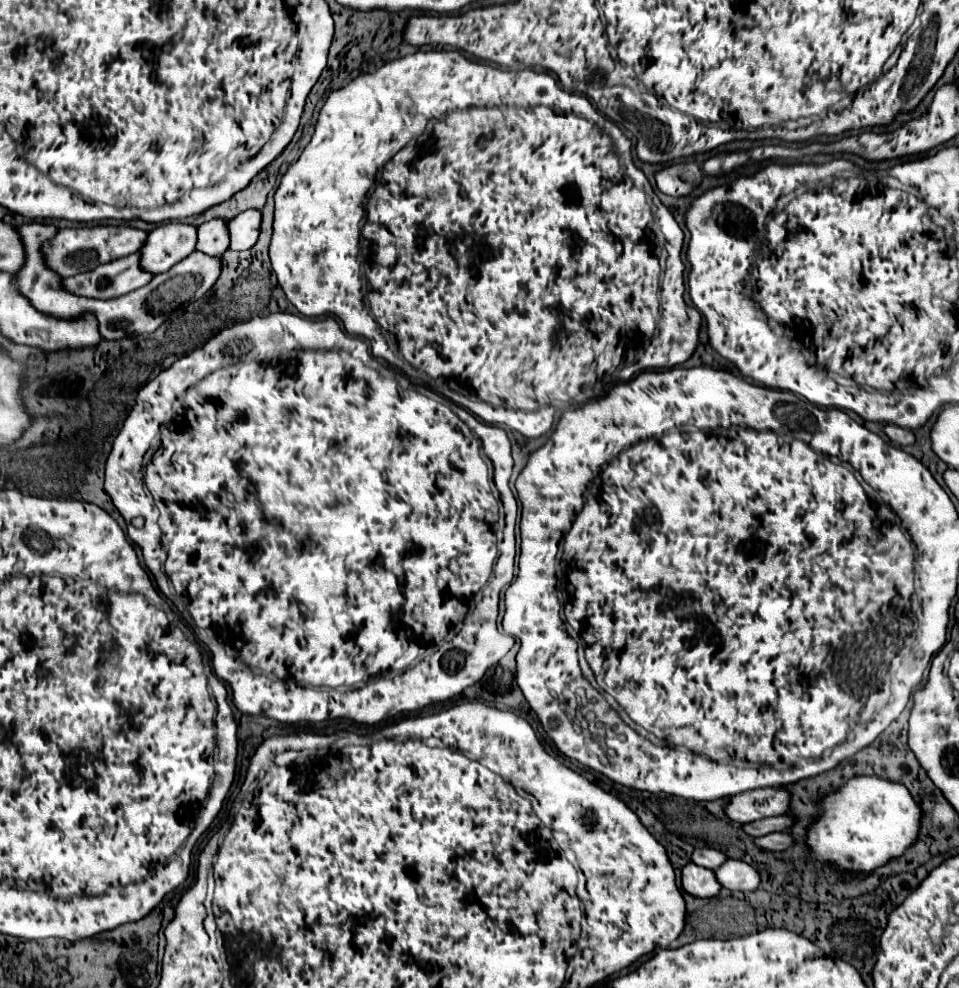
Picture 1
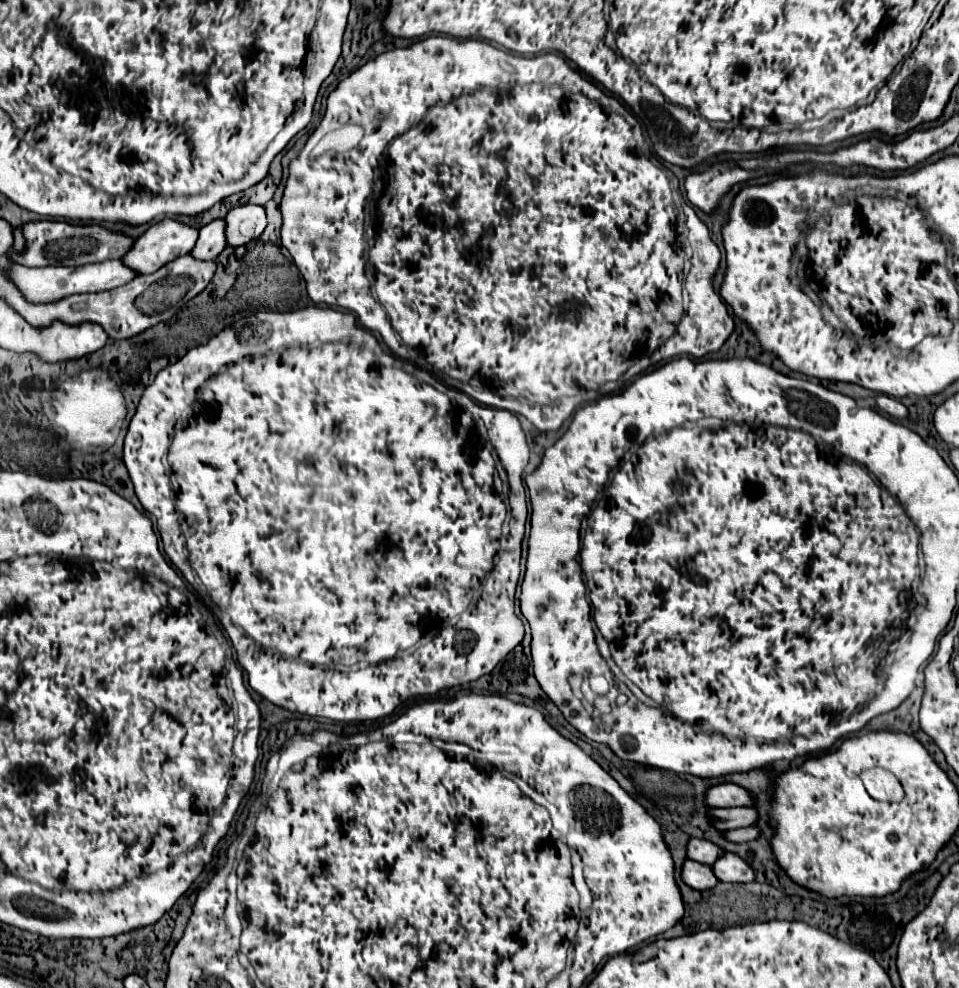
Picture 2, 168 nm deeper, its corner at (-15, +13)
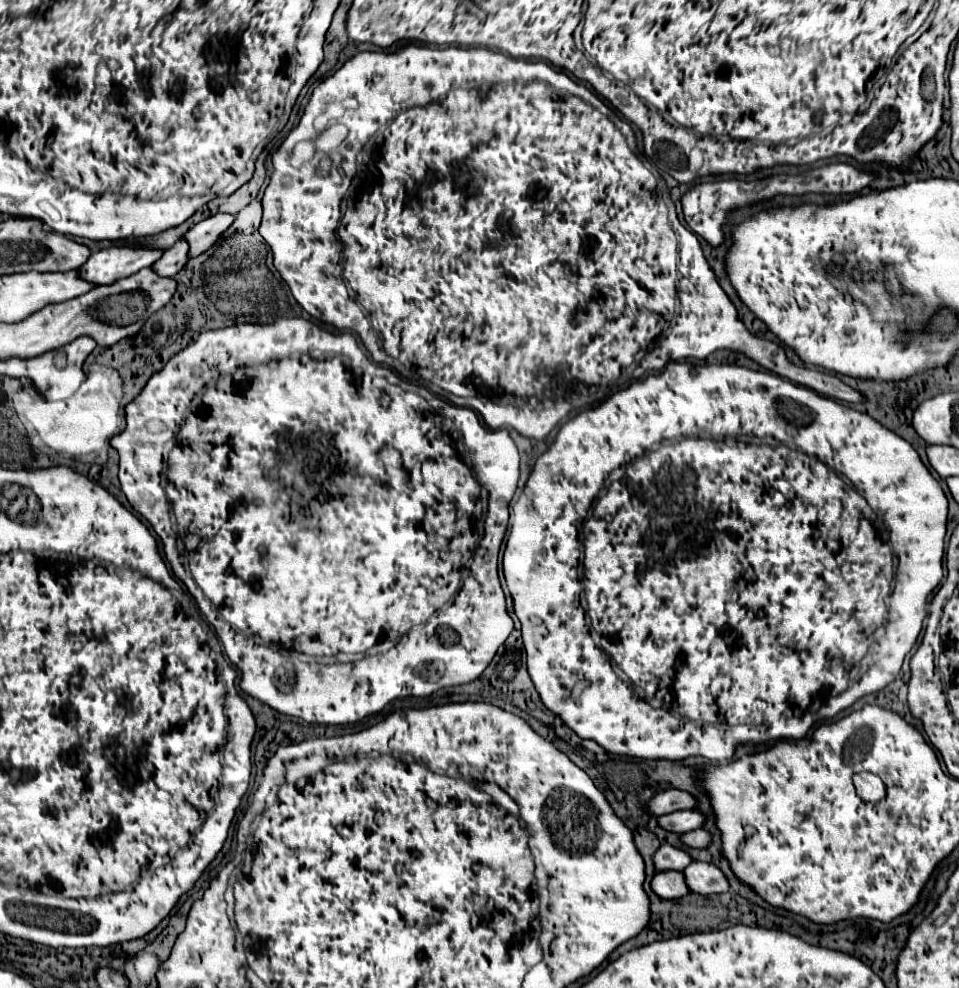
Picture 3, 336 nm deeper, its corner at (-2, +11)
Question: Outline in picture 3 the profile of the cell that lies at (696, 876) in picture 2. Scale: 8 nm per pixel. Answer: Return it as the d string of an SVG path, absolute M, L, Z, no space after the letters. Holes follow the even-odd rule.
M661 871L655 873L655 877L651 879L651 889L657 897L661 899L679 899L683 895L689 893L685 881L683 881L683 873L679 871Z

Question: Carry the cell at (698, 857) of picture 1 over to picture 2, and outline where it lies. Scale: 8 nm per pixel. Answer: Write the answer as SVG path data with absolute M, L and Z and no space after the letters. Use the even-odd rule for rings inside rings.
M690 839L688 843L688 857L694 861L712 865L722 855L724 855L724 849L708 839Z

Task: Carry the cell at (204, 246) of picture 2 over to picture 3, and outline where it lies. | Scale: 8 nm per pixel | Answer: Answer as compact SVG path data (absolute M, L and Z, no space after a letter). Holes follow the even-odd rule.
M179 239L171 249L163 251L163 255L155 261L155 265L151 265L151 269L161 277L173 277L187 263L187 259L187 243Z

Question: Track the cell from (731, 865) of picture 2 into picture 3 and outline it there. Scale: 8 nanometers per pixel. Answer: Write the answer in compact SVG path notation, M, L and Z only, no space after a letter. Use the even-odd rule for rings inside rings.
M693 861L683 869L685 883L691 893L697 895L713 895L713 893L727 893L729 883L725 875L713 863Z

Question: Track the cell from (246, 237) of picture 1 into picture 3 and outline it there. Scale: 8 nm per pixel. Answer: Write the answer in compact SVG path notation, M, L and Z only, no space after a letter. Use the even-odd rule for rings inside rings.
M217 213L217 215L211 215L207 219L203 219L201 223L193 225L185 235L183 239L189 243L189 257L197 257L201 253L205 253L219 237L225 229L229 229L229 225L233 223L233 215L227 215L227 213Z

